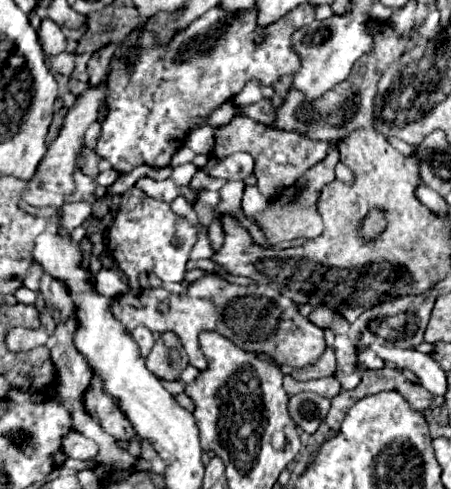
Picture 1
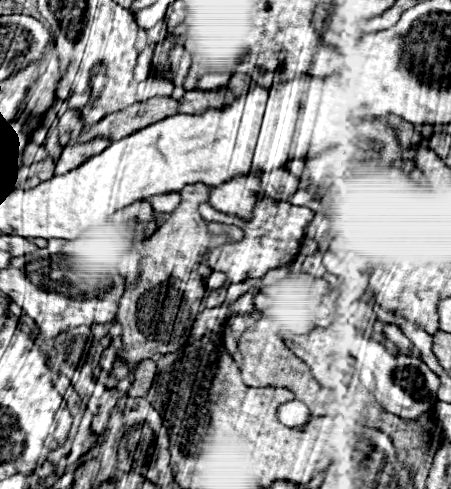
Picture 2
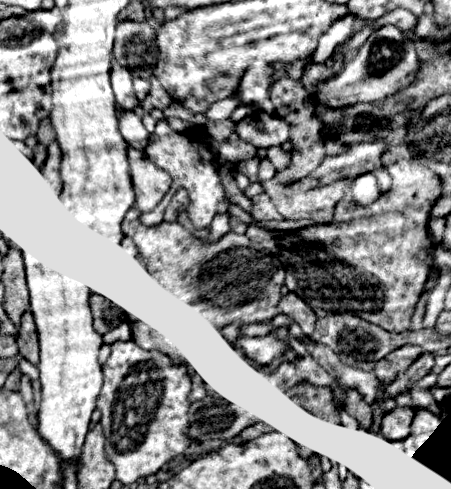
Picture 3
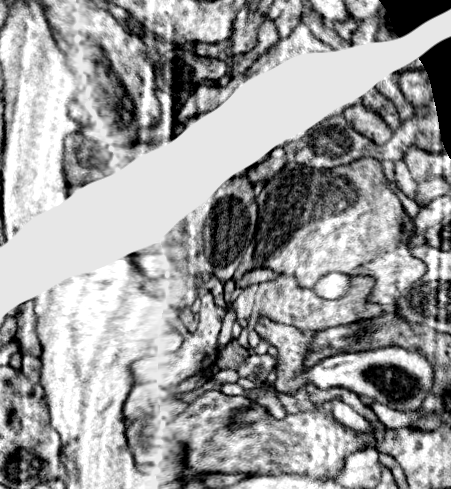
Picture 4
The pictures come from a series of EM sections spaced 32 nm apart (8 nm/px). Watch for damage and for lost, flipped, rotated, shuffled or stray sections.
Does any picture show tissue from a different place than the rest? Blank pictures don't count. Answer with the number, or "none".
none

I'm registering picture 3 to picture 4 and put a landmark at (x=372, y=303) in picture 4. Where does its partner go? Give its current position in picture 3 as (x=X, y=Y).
(x=385, y=153)

